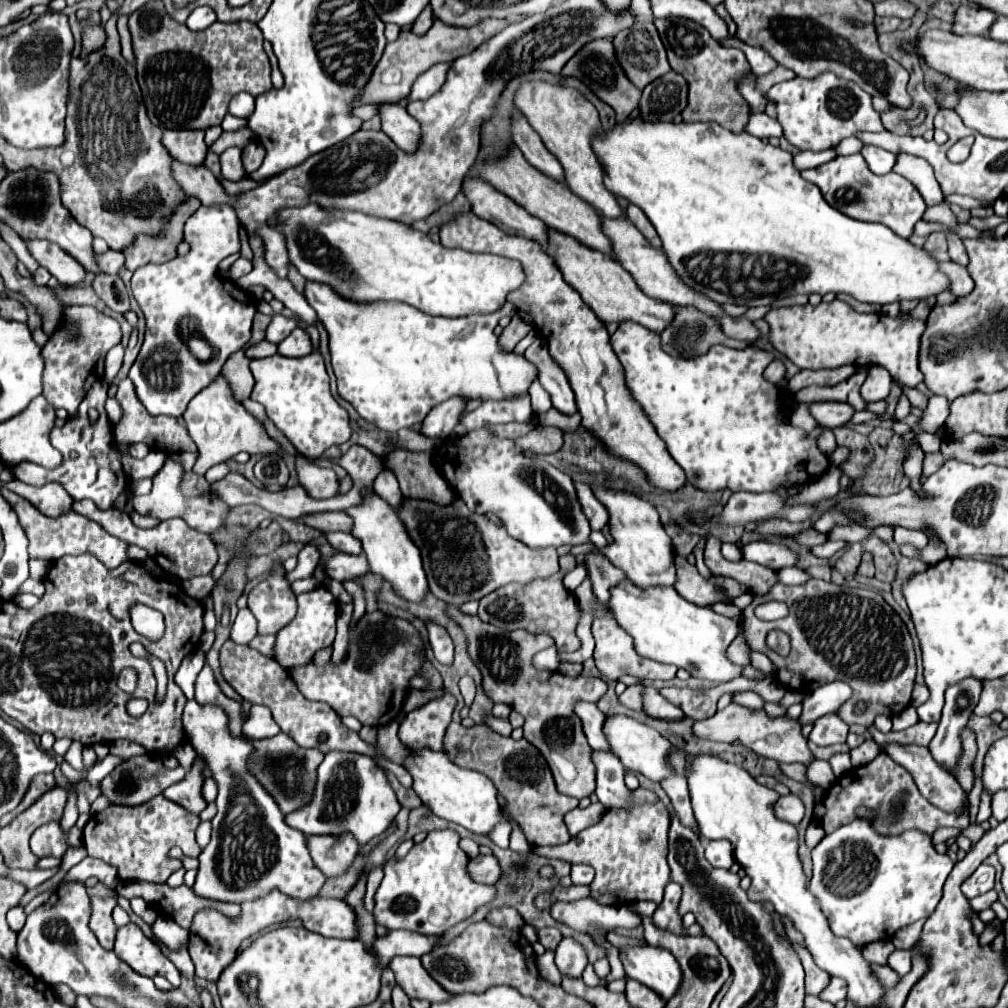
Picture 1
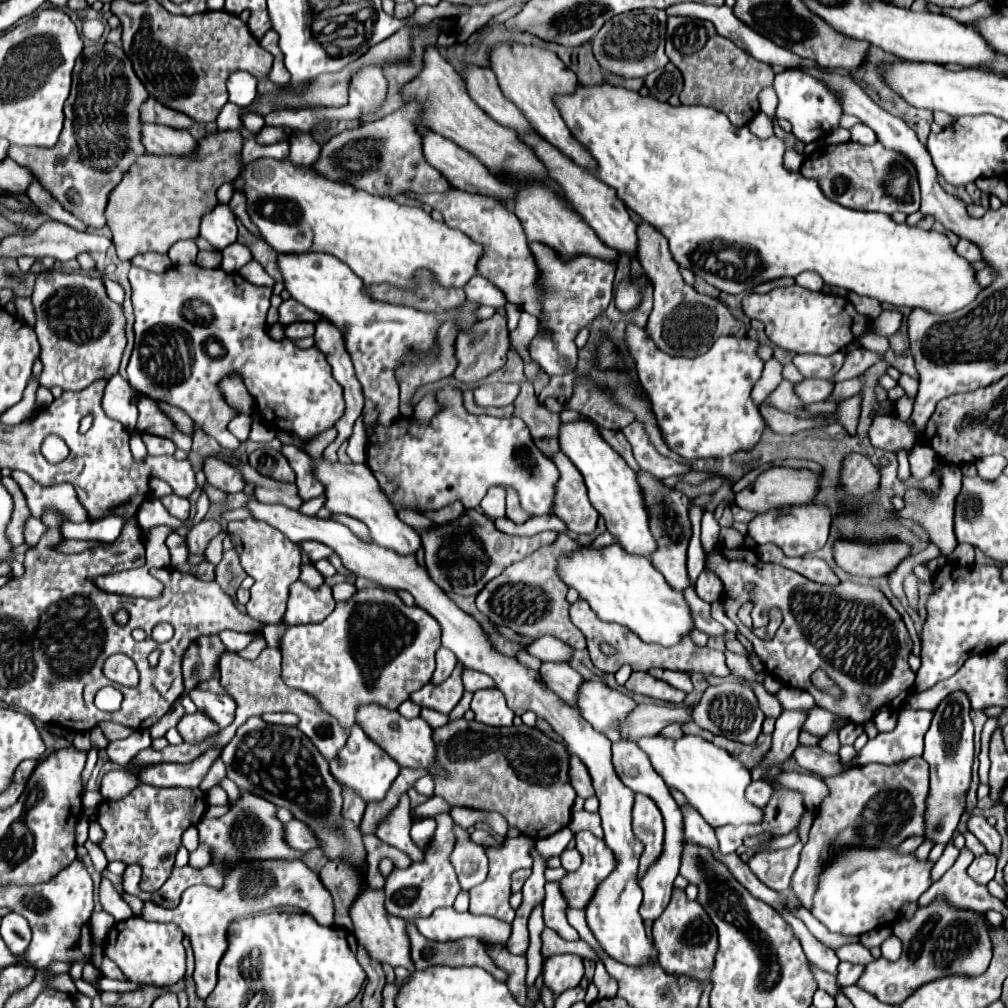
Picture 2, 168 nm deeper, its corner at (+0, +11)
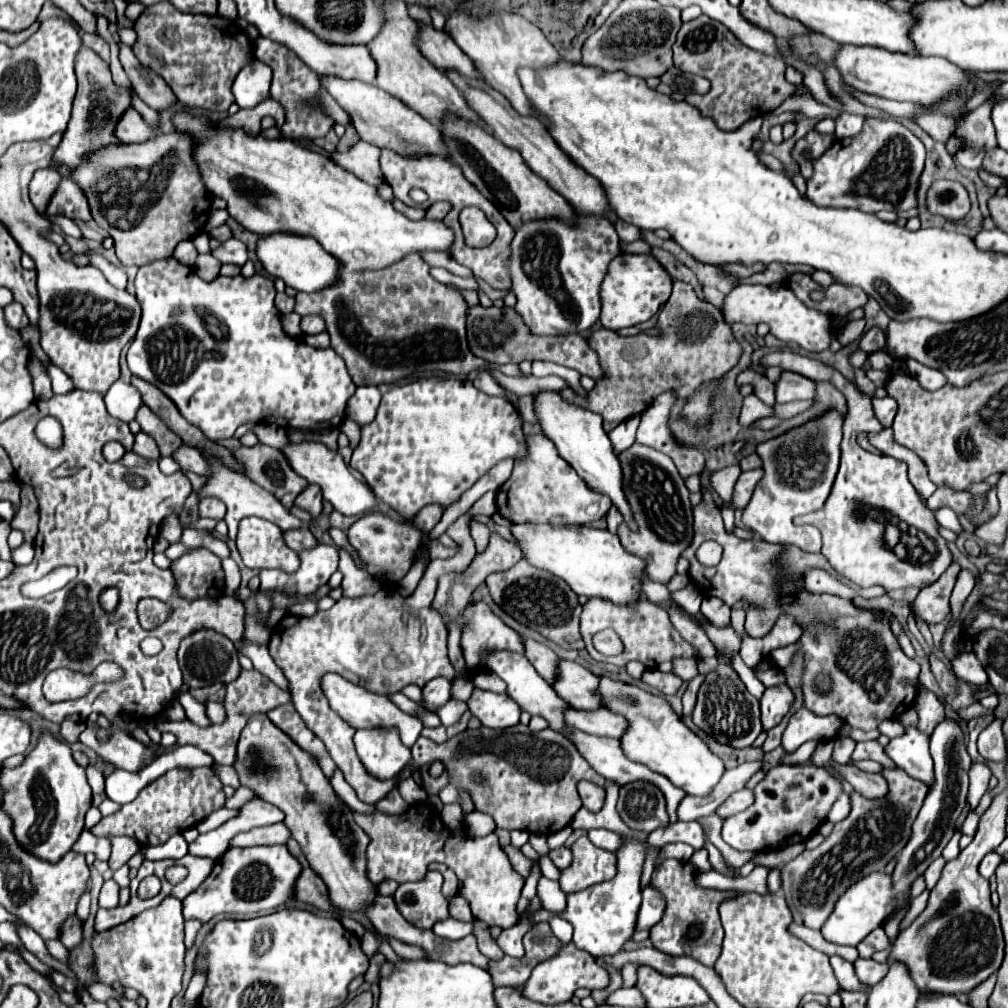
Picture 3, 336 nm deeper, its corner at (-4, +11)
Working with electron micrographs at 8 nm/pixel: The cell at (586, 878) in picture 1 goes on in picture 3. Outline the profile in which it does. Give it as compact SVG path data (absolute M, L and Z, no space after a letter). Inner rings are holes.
M563 846L563 848L557 848L557 850L551 850L551 852L549 852L549 858L553 860L553 864L555 864L559 870L571 866L571 862L573 862L573 854L571 854L571 850L565 848L565 846Z

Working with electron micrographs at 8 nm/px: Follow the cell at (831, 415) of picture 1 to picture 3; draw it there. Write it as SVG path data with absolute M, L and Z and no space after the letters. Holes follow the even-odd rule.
M783 372L781 380L777 382L777 404L785 404L785 402L793 402L793 400L807 400L807 398L815 398L815 382L795 374L795 372Z

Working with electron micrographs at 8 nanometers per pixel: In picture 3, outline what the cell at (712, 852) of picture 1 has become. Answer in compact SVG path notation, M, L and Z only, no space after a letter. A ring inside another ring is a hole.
M799 764L771 768L765 780L755 786L755 804L723 822L723 840L741 852L769 852L803 842L825 820L841 792L839 780L835 780L827 768Z

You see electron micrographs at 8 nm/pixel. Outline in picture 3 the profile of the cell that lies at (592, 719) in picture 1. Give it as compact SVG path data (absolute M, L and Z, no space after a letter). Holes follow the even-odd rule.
M523 636L523 644L525 644L525 656L527 660L535 666L535 670L549 682L555 684L559 678L559 656L547 648L545 644L535 642L533 638L525 638Z

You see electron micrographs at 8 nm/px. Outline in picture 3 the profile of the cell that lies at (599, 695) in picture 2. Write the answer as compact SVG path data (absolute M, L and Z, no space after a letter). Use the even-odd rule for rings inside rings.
M561 660L559 674L563 674L563 678L559 678L553 688L561 698L565 698L565 702L571 702L573 708L599 710L603 706L599 694L599 676L595 676L591 670L577 662Z

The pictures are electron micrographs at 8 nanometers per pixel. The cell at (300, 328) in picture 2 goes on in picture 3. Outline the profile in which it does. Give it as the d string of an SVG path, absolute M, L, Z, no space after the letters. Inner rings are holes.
M303 316L301 330L303 330L303 334L319 334L325 330L325 322L319 316Z

